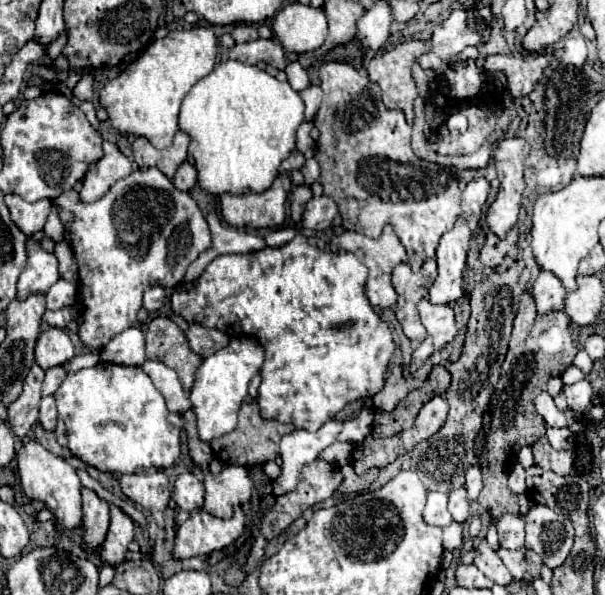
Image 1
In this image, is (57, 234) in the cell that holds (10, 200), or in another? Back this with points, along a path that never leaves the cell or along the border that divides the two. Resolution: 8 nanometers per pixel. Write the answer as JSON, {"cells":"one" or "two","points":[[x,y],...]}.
{"cells":"two","points":[[42,230],[45,227],[47,218],[49,217],[52,208],[51,201]]}

